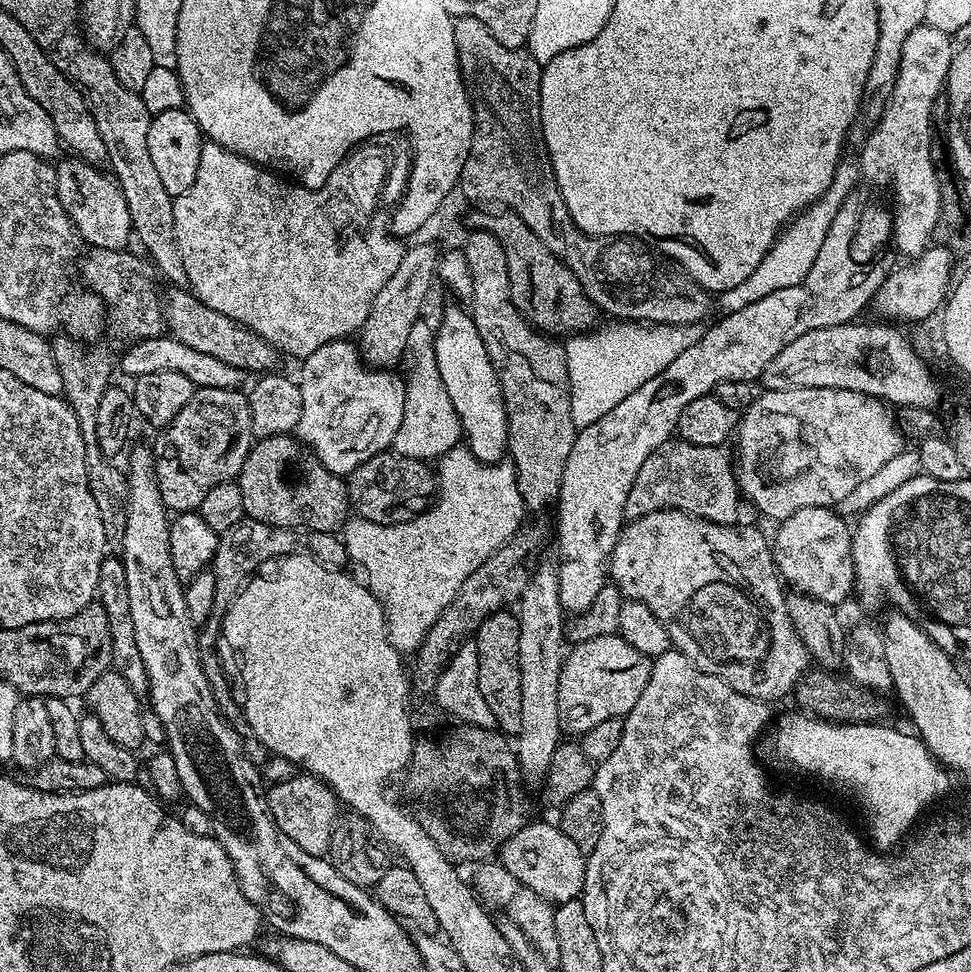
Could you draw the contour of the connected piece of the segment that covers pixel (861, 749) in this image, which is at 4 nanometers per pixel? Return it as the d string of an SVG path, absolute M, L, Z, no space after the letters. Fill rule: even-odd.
M800 710L791 711L776 724L776 737L772 744L776 747L777 754L786 763L793 764L804 772L821 772L826 779L836 779L838 783L845 784L864 807L864 816L868 819L867 835L877 849L895 849L913 831L920 811L930 807L939 796L946 795L952 784L953 777L949 769L933 756L932 751L915 734L907 736L896 728L887 728L887 723L884 722L834 724L827 720L817 720Z

